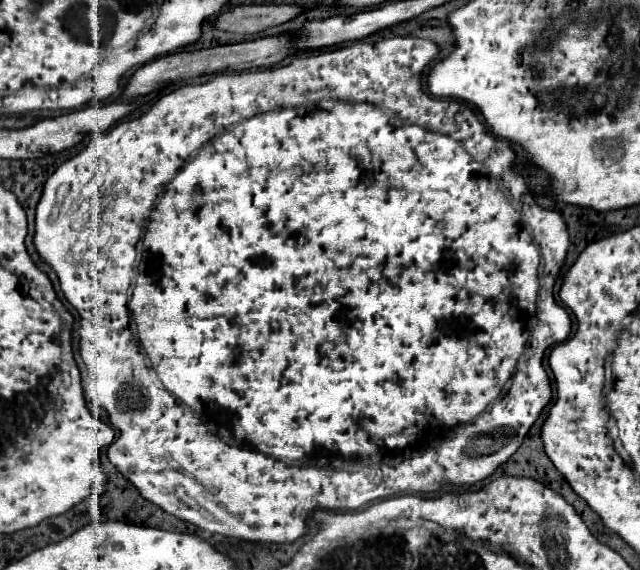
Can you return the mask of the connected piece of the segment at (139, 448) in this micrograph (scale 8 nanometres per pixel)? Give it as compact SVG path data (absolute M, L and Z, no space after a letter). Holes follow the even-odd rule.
M391 37L391 39L383 39L383 41L379 41L379 43L375 43L375 45L373 45L373 43L353 43L353 45L349 45L349 47L343 47L343 49L335 49L335 51L327 51L327 53L319 53L319 55L305 55L305 53L299 53L299 55L297 55L297 57L295 57L295 59L293 59L293 61L291 61L291 63L289 63L289 65L283 65L283 67L275 67L275 69L263 69L263 71L245 71L245 73L223 73L223 75L217 75L217 77L215 77L215 79L211 79L211 81L209 81L209 83L195 83L195 85L181 85L181 87L179 87L179 89L175 89L175 91L171 91L171 93L163 93L163 95L161 95L161 97L159 97L159 99L157 99L157 101L155 101L155 103L153 103L153 105L151 105L151 109L149 109L149 111L147 111L147 119L145 119L145 117L143 117L143 119L131 119L131 121L121 121L121 123L117 123L117 125L113 125L113 127L111 127L111 129L107 129L107 131L105 131L105 133L93 133L93 134L91 134L91 135L90 135L90 137L91 137L91 139L90 139L90 141L89 141L89 143L88 143L88 144L89 144L89 145L88 145L88 144L87 144L87 147L85 147L85 149L81 149L81 151L79 151L79 153L77 153L77 155L75 155L75 157L71 157L71 159L67 159L67 161L65 161L65 163L63 163L63 165L61 165L61 167L59 167L59 169L57 169L57 171L55 171L55 173L53 173L53 175L51 175L51 177L49 177L49 179L47 179L47 181L45 181L45 185L43 185L43 195L41 195L41 201L39 201L39 205L37 205L37 221L35 221L35 235L33 235L33 243L35 243L35 249L37 249L37 253L39 253L39 257L41 257L41 259L43 259L43 261L45 261L45 263L47 263L47 265L51 265L51 269L53 269L53 271L55 271L55 273L57 273L57 277L59 277L59 283L61 283L61 291L63 291L63 295L64 295L64 296L65 296L65 299L67 299L67 301L68 301L68 303L69 303L69 304L70 304L70 305L71 305L71 307L73 307L73 308L74 308L74 309L75 309L75 310L76 310L76 311L77 311L77 313L79 313L79 317L81 317L81 321L79 321L79 339L78 339L78 340L76 340L76 341L75 341L75 347L74 347L74 348L75 348L75 360L76 360L76 362L77 362L77 365L78 365L78 367L79 367L79 370L80 370L80 375L81 375L81 382L82 382L82 385L83 385L83 392L84 392L84 397L85 397L85 400L86 400L86 401L87 401L87 407L89 407L89 410L92 410L92 408L91 408L91 405L90 405L90 401L89 401L89 397L88 397L88 394L95 394L95 403L97 403L97 405L99 405L99 407L103 407L103 409L105 409L105 411L107 411L107 415L109 415L109 423L111 423L111 427L113 427L113 429L117 429L117 431L118 431L118 438L116 438L116 439L115 439L115 440L114 440L114 441L113 441L113 442L112 442L112 444L111 444L111 445L110 445L110 446L109 446L109 447L108 447L108 449L107 449L107 456L108 456L108 459L109 459L109 461L110 461L110 462L111 462L111 463L113 463L113 465L115 465L115 467L117 467L117 471L119 471L119 473L121 473L121 475L123 475L123 477L127 477L127 479L129 479L129 481L131 481L131 483L133 483L133 485L135 485L135 487L137 487L137 491L139 491L139 493L141 493L141 497L145 497L145 499L147 499L147 501L151 501L151 503L155 503L155 505L157 505L157 507L161 507L161 509L163 509L163 511L167 511L167 513L169 513L169 515L175 515L175 517L177 517L177 519L181 519L181 521L187 521L187 523L191 523L191 525L195 525L195 527L199 527L199 529L205 529L205 531L209 531L209 533L221 533L221 535L225 535L225 537L235 537L235 539L243 539L243 541L257 541L257 543L293 543L293 541L297 541L297 539L299 539L299 537L303 537L303 535L305 535L305 533L307 533L307 517L309 517L309 515L311 515L311 513L313 513L313 511L317 511L317 509L327 509L327 511L353 511L353 509L359 509L359 507L363 507L363 505L367 505L367 503L373 503L373 501L379 501L379 499L385 499L385 497L393 497L393 495L399 495L399 493L400 493L400 496L403 496L403 495L413 495L413 493L437 493L437 491L441 491L441 489L443 489L443 485L473 485L473 483L477 483L477 481L483 481L483 479L485 479L485 477L489 477L489 475L491 475L491 473L493 473L493 471L495 471L495 469L497 469L497 467L499 467L499 465L503 465L503 463L505 463L505 461L507 461L507 459L509 459L509 457L511 457L511 455L513 455L513 453L515 453L515 451L517 451L517 449L519 449L519 445L521 445L521 443L523 443L523 439L525 439L525 435L527 435L527 433L529 433L529 429L531 429L531 425L533 425L533 423L535 423L535 421L537 421L537 419L539 419L539 415L541 415L541 413L543 413L543 409L545 409L545 407L547 407L547 405L549 405L549 403L551 403L551 399L553 399L553 395L551 395L551 381L549 381L549 377L547 377L547 373L545 373L545 369L543 369L543 353L545 353L545 349L547 349L547 347L549 347L549 345L555 345L555 343L561 343L561 341L565 341L565 339L567 339L567 337L569 337L569 333L571 333L571 319L569 319L569 313L567 313L567 311L565 311L565 309L563 309L563 307L561 307L561 305L559 305L559 303L557 303L557 301L555 301L555 297L553 297L553 285L555 285L555 281L557 281L557 277L559 277L559 271L561 271L561 267L563 267L563 263L565 263L565 257L567 257L567 249L569 249L569 245L571 245L571 243L569 243L569 233L567 233L567 225L565 225L565 221L563 221L563 215L561 215L561 213L557 213L557 211L551 211L551 209L543 209L543 207L541 207L541 205L537 205L537 201L535 201L535 197L533 197L533 193L531 193L531 189L529 189L529 181L527 181L527 179L525 179L525 177L521 177L521 175L519 175L519 171L517 171L517 169L515 169L515 153L513 153L513 149L511 149L511 143L509 143L509 141L503 141L503 139L501 139L501 137L493 137L493 133L491 133L491 131L489 131L489 129L487 129L487 127L485 127L485 125L483 125L483 123L481 123L481 121L479 121L479 117L477 117L477 115L475 115L475 111L473 111L473 109L471 109L471 105L469 105L469 103L459 103L459 101L455 101L455 99L439 99L439 97L433 97L433 95L427 95L427 93L425 93L425 91L421 91L421 75L423 75L423 69L425 69L425 67L427 67L427 65L429 65L429 63L431 63L431 61L433 61L433 59L435 59L435 57L437 57L437 55L439 55L439 45L437 45L437 43L435 43L435 41L429 41L429 39L415 39L415 37ZM375 105L381 105L381 109L389 109L389 111L393 111L393 113L399 113L399 115L401 115L401 117L405 117L405 119L407 119L407 121L413 121L413 123L415 123L415 125L409 125L409 123L405 123L405 121L401 121L401 119L399 119L399 117L397 117L397 115L391 115L391 113L385 113L385 111L381 111L381 109L379 109L379 107L375 107ZM522 216L523 216L523 223L525 223L525 227L527 227L527 229L529 229L529 231L533 231L533 233L539 233L539 231L545 231L545 237L535 237L535 239L537 239L537 243L539 243L539 247L541 247L541 255L543 255L543 267L541 267L541 272L540 272L540 278L539 278L539 283L540 283L540 289L539 289L539 296L538 296L538 300L537 300L537 301L533 301L533 303L537 303L537 317L535 317L535 307L531 307L531 303L527 303L527 301L525 301L525 275L539 275L539 263L541 263L541 257L539 257L539 247L537 247L537 245L535 245L535 241L533 241L533 237L531 237L531 235L529 235L529 231L527 231L527 229L525 229L525 227L524 227L524 225L523 225L523 224L522 224L522 222L521 222L521 221L522 221ZM143 229L145 229L145 237L143 237L143 253L141 253L141 261L139 261L139 275L137 275L137 283L135 283L135 289L134 289L134 277L133 277L133 281L132 281L132 282L131 282L131 283L130 283L130 281L131 281L131 279L132 279L132 275L134 275L134 274L135 274L135 271L134 271L134 267L135 267L135 262L136 262L136 259L137 259L137 250L136 250L136 245L137 245L137 243L138 243L138 242L139 242L139 240L140 240L140 239L141 239L141 238L142 238L142 235L143 235ZM128 302L129 302L129 309L131 309L131 313L133 313L133 319L135 319L135 325L137 325L137 333L139 333L139 339L141 339L141 345L143 345L143 349L145 349L145 353L147 353L147 357L149 357L149 359L151 359L151 361L150 361L150 360L147 360L147 357L145 357L145 353L143 353L143 349L141 349L141 345L139 345L139 341L137 341L137 339L135 339L135 337L133 337L133 333L131 333L131 327L129 327L129 325L131 325L131 317L129 317L129 309L128 309ZM513 373L515 373L515 379L513 379L513 385L511 385L511 389L509 389L509 393L507 393L507 395L505 395L505 397L503 397L503 399L501 399L501 401L499 401L499 403L493 403L493 401L495 401L495 399L497 399L497 397L499 397L499 395L501 395L501 389L503 389L503 385L505 385L505 383L507 383L507 381L509 381L509 377L511 377L511 375L513 375ZM437 429L441 429L441 431L443 431L443 429L453 429L453 430L452 430L452 437L448 437L448 438L447 438L447 437L446 437L446 438L445 438L445 439L444 439L444 440L443 440L443 441L441 441L441 442L440 442L440 443L439 443L439 444L438 444L438 445L427 445L427 446L423 446L423 447L420 447L420 448L415 448L415 449L413 449L413 447L415 447L415 445L417 445L417 443L419 443L419 439L423 439L423 437L425 437L425 435L427 435L427 431L437 431ZM325 447L329 447L329 451L339 451L339 453L341 453L341 455L343 455L343 457L347 457L347 459L361 459L361 461L371 461L371 463L373 463L373 465L363 465L363 463L351 463L351 465L345 465L345 467L339 467L339 465L337 465L337 467L335 467L335 465L332 465L332 466L331 466L331 465L326 465L326 466L324 466L324 467L317 467L317 466L315 466L315 465L310 465L310 463L307 463L307 461L308 461L308 460L307 460L307 457L305 457L305 459L297 459L297 461L293 461L293 459L295 459L295 451L309 451L309 453L311 453L311 451L313 451L313 449L325 449Z

